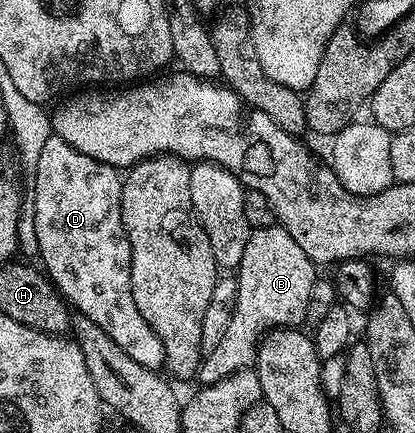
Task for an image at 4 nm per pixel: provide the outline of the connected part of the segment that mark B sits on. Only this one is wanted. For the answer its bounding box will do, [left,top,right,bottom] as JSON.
[196,226,316,386]

